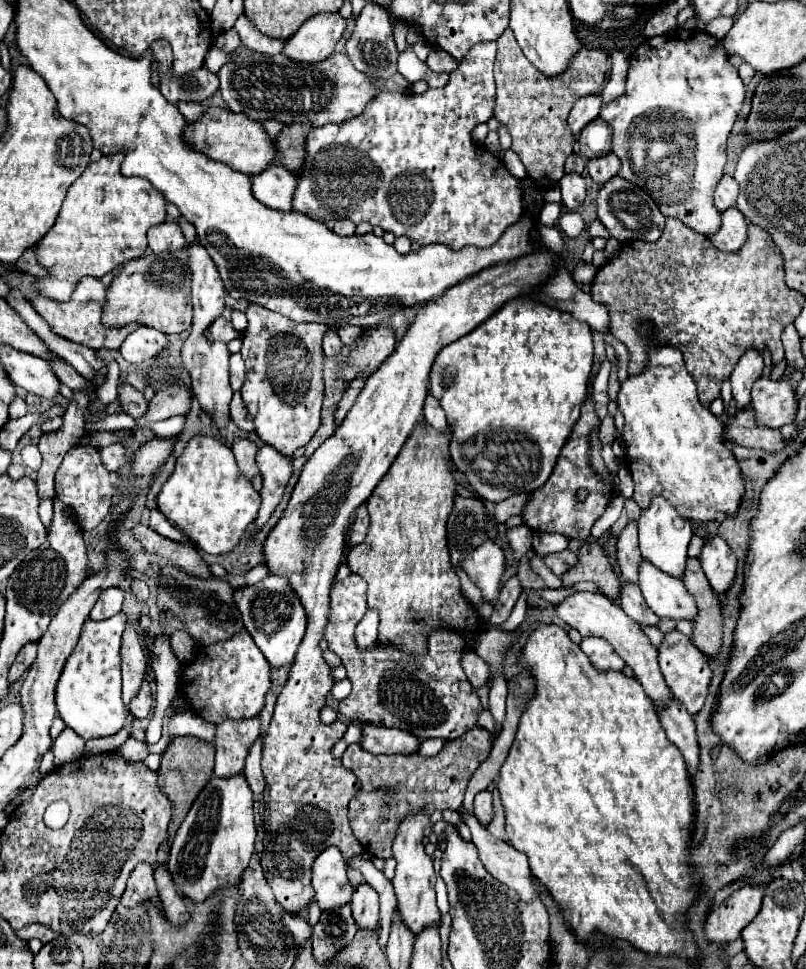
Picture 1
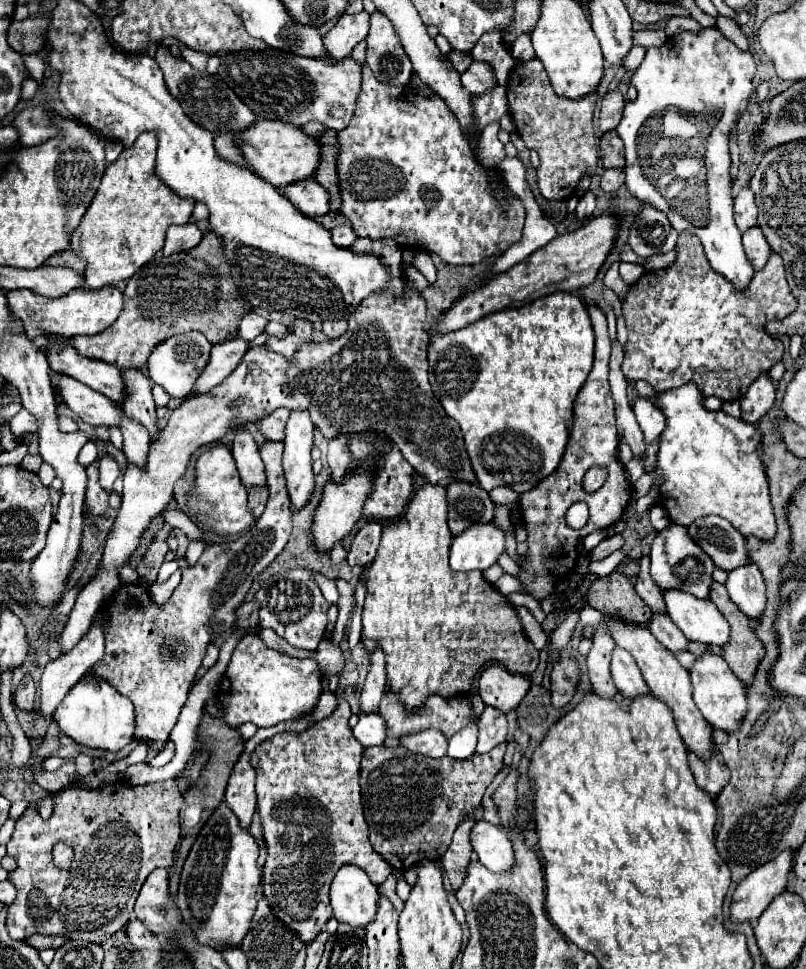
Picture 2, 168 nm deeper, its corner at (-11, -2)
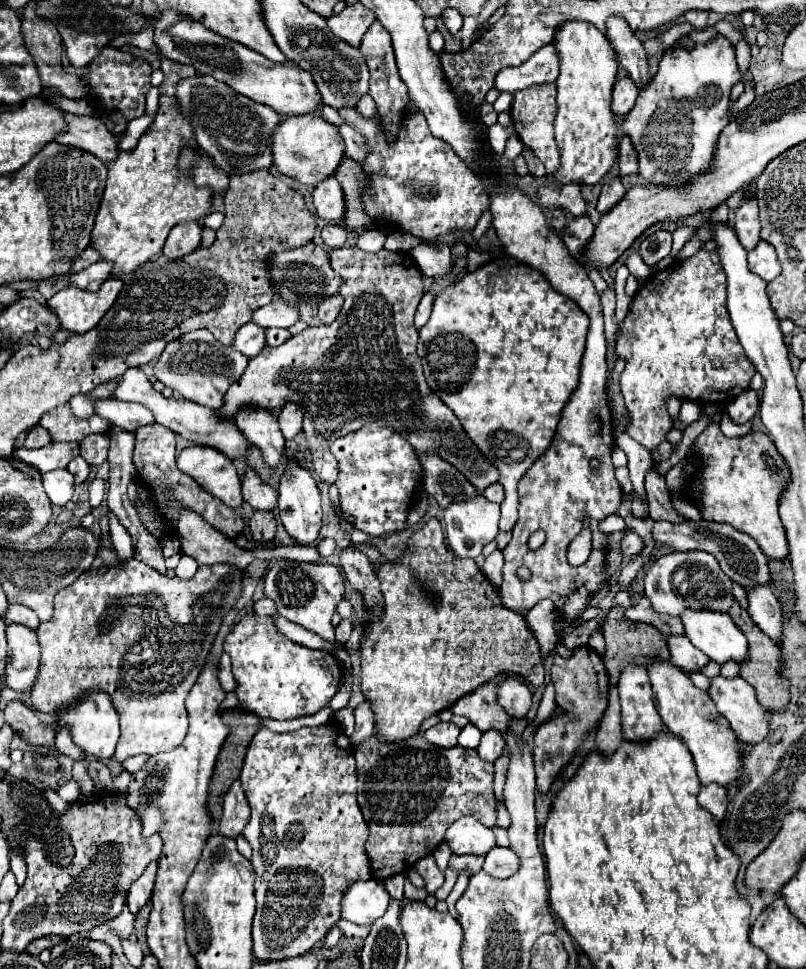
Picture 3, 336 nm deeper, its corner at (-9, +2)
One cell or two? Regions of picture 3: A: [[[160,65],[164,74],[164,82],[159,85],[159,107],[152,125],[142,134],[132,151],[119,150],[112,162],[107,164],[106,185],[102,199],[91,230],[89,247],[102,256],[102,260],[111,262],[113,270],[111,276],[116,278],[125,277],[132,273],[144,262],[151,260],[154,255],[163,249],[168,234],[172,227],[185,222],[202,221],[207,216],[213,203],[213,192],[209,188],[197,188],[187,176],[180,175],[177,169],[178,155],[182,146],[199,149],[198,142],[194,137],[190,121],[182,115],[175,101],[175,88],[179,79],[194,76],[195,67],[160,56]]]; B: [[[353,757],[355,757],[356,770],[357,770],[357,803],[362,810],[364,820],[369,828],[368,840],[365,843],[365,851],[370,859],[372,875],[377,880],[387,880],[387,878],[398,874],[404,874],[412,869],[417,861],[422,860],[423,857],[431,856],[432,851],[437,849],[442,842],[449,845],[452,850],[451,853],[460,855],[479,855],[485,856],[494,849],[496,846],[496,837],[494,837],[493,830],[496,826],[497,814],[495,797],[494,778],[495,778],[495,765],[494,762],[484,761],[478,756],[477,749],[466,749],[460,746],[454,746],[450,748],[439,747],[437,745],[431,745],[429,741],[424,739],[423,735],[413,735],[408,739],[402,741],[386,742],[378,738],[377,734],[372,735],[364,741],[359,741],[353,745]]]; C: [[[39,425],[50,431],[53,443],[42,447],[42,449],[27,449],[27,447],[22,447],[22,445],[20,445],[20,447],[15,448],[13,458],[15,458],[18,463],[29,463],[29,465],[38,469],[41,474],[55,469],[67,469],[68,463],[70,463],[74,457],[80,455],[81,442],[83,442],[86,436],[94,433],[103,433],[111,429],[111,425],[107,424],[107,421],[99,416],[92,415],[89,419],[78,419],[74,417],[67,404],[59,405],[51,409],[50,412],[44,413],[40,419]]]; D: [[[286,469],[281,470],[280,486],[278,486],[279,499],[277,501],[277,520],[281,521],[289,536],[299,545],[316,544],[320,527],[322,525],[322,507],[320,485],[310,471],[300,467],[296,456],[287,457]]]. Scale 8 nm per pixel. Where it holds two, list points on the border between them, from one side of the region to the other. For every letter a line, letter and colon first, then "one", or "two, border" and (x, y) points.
A: one
B: two, border (490, 828), (475, 816), (460, 816), (445, 831), (444, 841)
C: two, border (53, 442), (73, 440), (80, 442)
D: one

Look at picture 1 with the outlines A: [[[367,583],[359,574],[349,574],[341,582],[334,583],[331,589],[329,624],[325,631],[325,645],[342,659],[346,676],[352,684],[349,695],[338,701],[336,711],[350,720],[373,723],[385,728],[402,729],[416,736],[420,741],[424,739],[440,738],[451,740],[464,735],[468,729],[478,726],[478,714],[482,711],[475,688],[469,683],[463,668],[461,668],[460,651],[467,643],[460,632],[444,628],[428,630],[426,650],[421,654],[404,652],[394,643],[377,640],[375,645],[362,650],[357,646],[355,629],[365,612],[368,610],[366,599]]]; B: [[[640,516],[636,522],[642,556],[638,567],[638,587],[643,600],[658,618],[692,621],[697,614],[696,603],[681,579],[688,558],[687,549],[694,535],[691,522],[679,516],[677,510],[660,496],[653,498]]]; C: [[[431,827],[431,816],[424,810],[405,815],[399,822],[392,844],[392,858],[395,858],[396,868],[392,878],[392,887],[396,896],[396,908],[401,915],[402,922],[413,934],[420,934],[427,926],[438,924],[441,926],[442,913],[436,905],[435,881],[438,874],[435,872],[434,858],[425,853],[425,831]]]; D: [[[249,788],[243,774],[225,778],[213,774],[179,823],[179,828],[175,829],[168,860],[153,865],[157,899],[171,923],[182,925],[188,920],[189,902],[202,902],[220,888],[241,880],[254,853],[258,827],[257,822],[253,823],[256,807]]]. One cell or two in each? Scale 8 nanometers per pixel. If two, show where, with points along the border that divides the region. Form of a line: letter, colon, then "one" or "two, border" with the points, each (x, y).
A: one
B: two, border (642, 558), (646, 558), (654, 566), (666, 573), (680, 578)
C: one
D: two, border (167, 863), (167, 869), (173, 879), (173, 885), (189, 901)

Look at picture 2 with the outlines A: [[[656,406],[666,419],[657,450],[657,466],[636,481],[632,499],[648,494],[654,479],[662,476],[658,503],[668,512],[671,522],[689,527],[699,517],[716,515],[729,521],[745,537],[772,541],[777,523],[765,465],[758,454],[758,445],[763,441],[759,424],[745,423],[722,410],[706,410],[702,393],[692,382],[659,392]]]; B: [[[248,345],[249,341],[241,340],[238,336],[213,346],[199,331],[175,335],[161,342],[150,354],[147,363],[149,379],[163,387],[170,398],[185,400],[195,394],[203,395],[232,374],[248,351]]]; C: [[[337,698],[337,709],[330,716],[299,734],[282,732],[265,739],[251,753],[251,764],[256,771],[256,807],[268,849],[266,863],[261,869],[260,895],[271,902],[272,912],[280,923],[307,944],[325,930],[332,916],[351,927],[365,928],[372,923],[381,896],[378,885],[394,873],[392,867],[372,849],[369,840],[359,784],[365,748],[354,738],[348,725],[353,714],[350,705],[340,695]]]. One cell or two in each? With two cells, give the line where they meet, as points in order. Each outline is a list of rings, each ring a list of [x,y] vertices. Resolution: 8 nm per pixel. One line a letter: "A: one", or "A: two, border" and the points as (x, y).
A: one
B: two, border (213, 346), (208, 354), (204, 370), (196, 378), (192, 390), (194, 394)
C: two, border (377, 886), (359, 866), (344, 864), (333, 876), (328, 891), (333, 915)

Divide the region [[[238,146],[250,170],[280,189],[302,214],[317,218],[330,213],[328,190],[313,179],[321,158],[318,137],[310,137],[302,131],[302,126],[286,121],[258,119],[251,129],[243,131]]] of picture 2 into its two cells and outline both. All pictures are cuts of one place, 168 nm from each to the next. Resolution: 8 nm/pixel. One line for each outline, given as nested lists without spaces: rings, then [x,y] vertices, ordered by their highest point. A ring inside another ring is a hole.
[[[258,119],[251,129],[243,131],[238,146],[250,170],[280,190],[297,181],[313,178],[321,158],[319,138],[306,135],[302,126],[286,121]]]
[[[313,178],[287,185],[281,192],[307,217],[322,217],[331,211],[328,190]]]

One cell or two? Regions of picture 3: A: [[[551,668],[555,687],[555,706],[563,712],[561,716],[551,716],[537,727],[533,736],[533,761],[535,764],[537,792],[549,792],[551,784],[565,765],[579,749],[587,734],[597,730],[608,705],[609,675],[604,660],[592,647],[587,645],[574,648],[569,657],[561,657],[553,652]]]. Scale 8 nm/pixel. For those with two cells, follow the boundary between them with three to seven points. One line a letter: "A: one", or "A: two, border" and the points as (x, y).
A: one

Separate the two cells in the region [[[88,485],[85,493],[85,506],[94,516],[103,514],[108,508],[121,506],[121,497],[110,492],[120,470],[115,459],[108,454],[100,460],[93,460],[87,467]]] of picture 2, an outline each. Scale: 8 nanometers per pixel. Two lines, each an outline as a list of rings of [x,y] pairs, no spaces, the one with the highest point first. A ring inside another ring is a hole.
[[[105,454],[99,460],[98,470],[100,486],[102,486],[105,491],[110,492],[112,485],[115,483],[114,481],[116,481],[120,475],[118,463],[111,455]]]
[[[99,460],[87,467],[88,485],[85,493],[85,506],[89,507],[89,512],[94,516],[103,514],[108,508],[121,506],[121,497],[118,494],[105,491],[99,483]]]

